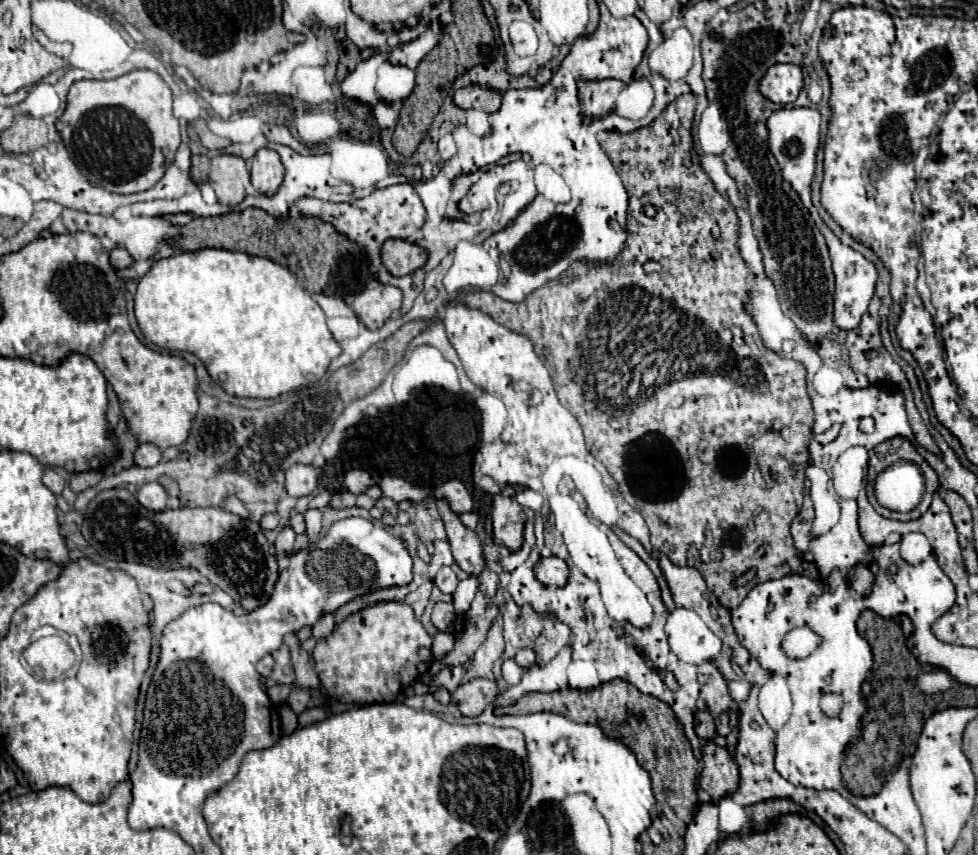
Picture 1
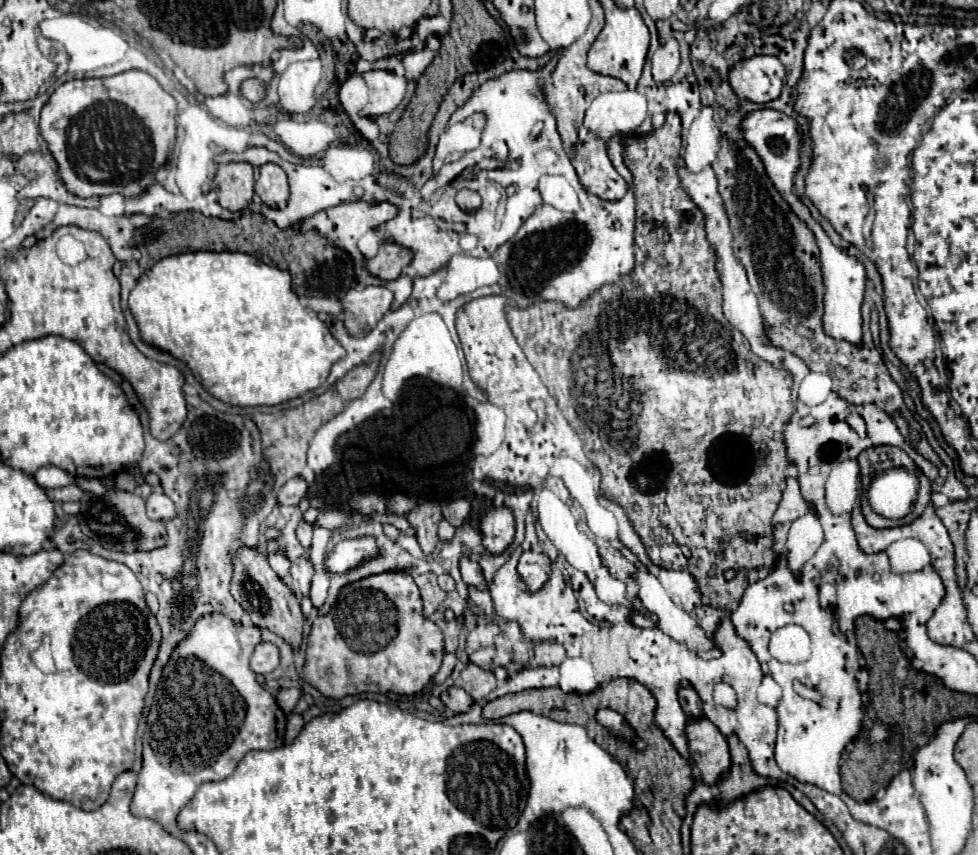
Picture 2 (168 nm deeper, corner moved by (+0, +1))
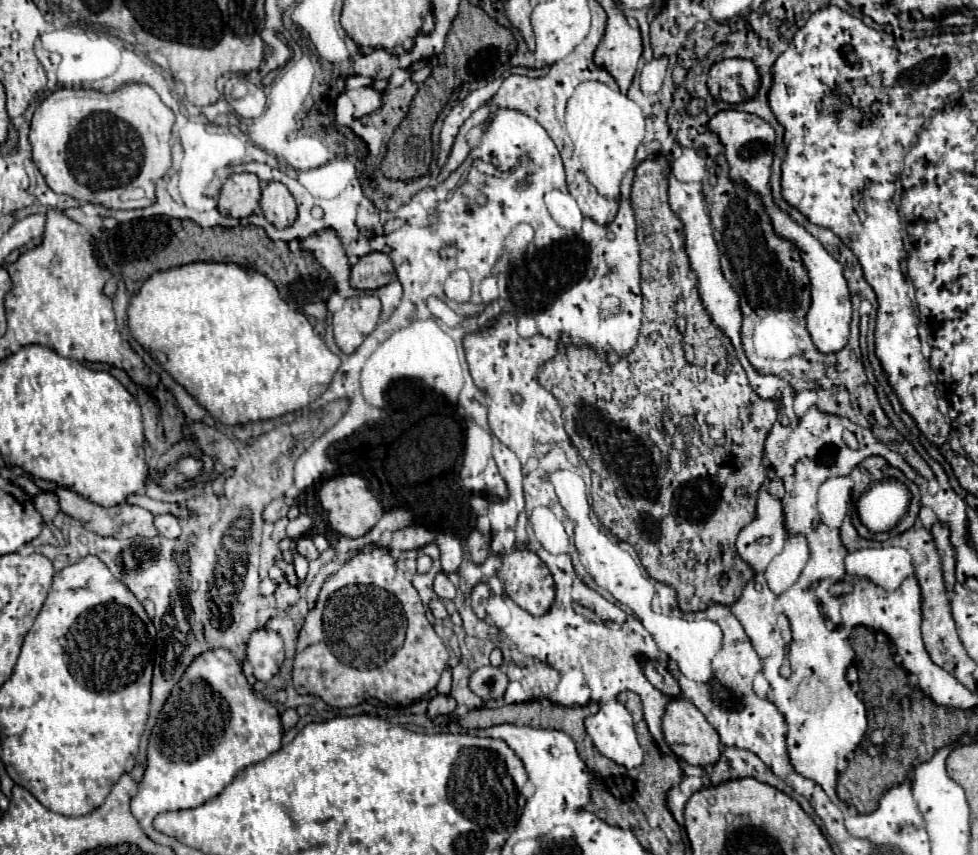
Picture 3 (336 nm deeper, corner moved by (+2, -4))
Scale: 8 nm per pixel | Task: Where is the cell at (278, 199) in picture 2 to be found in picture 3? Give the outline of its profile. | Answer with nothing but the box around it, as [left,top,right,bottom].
[260,181,296,229]

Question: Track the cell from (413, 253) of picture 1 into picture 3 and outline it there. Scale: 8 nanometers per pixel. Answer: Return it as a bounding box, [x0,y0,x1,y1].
[350,253,394,289]

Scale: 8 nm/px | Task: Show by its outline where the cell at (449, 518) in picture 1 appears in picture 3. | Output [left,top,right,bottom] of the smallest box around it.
[472,583,490,619]

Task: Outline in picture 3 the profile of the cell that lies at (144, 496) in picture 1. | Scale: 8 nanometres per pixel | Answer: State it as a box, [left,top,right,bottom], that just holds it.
[154,513,180,539]

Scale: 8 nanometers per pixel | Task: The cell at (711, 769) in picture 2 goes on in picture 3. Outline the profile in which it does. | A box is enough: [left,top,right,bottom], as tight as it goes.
[662,697,720,767]

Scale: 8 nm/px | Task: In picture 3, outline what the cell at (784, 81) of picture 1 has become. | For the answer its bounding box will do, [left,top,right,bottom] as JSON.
[708,59,760,105]

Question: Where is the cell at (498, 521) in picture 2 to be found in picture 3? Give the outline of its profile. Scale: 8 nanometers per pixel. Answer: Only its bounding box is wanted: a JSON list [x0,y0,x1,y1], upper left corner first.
[466,529,492,563]

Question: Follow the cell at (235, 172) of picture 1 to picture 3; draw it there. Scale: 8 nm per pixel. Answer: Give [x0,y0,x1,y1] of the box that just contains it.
[218,173,260,217]

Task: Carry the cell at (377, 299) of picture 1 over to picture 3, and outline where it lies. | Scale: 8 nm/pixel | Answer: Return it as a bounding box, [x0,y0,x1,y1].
[332,295,382,353]

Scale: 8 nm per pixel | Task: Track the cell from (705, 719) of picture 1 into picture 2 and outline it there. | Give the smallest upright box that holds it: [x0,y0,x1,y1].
[678,686,704,718]

